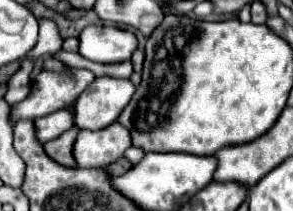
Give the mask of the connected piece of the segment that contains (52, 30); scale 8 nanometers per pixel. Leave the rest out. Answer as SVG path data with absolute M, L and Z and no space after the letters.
M41 17L39 19L39 41L37 45L27 53L27 57L43 57L43 55L53 55L55 51L61 49L61 33L59 33L59 27L53 19L47 19L47 17Z

